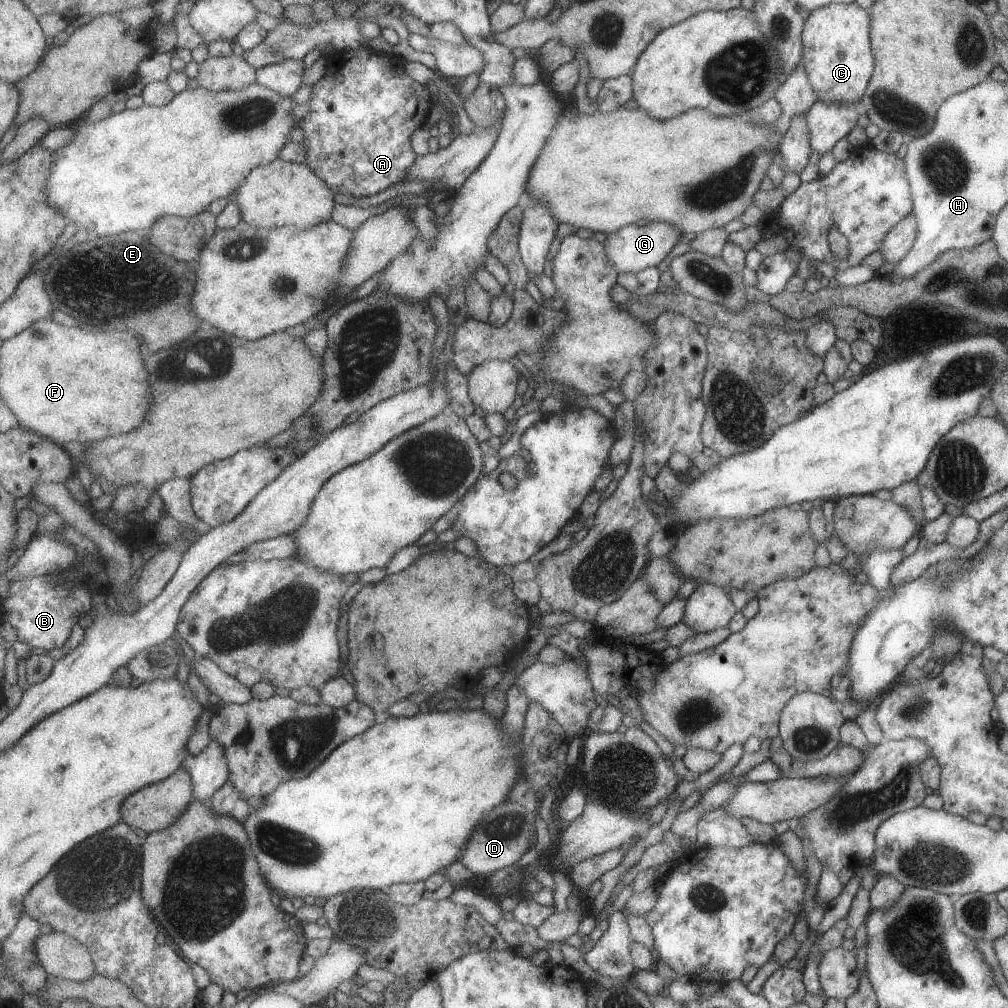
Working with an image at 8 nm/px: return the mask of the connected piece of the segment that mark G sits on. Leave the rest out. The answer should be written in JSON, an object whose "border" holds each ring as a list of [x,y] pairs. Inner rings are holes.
{"border":[[[662,222],[635,223],[620,228],[620,231],[608,233],[606,241],[602,244],[606,246],[606,256],[618,274],[638,273],[659,265],[677,245],[680,235],[671,225]]]}

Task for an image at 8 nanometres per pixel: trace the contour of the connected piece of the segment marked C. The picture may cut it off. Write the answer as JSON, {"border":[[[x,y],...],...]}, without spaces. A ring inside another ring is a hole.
{"border":[[[856,2],[830,4],[809,14],[801,40],[803,64],[816,100],[839,104],[862,101],[875,68],[870,24],[869,10],[861,8]]]}

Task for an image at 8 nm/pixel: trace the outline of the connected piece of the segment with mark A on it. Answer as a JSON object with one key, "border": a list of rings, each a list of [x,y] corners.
{"border":[[[367,44],[358,48],[357,50],[350,49],[344,52],[332,53],[329,58],[328,74],[322,78],[315,86],[313,90],[313,98],[308,102],[308,106],[311,108],[309,114],[298,122],[299,126],[305,131],[305,146],[309,151],[307,164],[323,177],[331,186],[332,191],[338,195],[349,195],[360,199],[367,197],[374,197],[375,195],[385,192],[386,189],[392,186],[401,184],[406,181],[412,166],[420,158],[420,154],[416,153],[413,146],[413,137],[416,130],[420,126],[428,124],[430,114],[432,113],[433,104],[436,102],[433,98],[430,88],[427,88],[423,83],[417,82],[407,72],[407,68],[404,68],[402,62],[396,62],[396,58],[392,60],[392,55],[384,52],[376,52],[371,49]]]}

